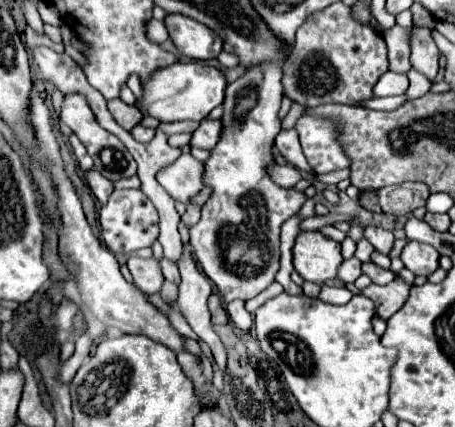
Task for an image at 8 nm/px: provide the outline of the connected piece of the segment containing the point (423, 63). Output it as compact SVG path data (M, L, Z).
M413 26L409 44L411 44L411 56L409 56L411 66L433 82L439 70L439 64L437 64L439 48L431 38L431 30L423 26Z

